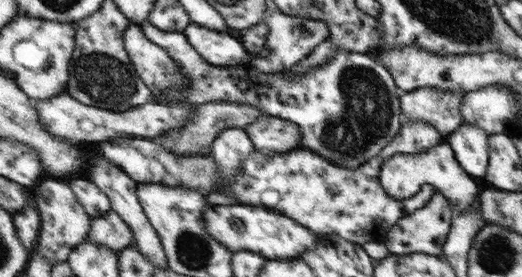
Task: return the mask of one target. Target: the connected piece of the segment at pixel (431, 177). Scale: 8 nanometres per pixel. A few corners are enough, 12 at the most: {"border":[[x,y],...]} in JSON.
{"border":[[441,142],[425,152],[396,154],[381,183],[396,199],[422,184],[446,195],[454,215],[481,191]]}

